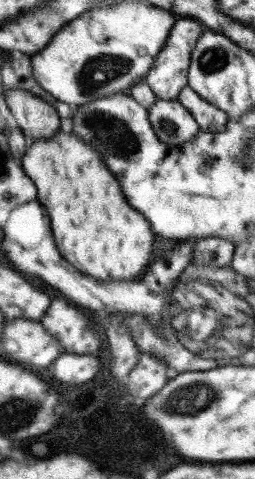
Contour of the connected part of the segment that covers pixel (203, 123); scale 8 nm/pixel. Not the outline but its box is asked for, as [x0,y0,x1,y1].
[176,86,227,133]

